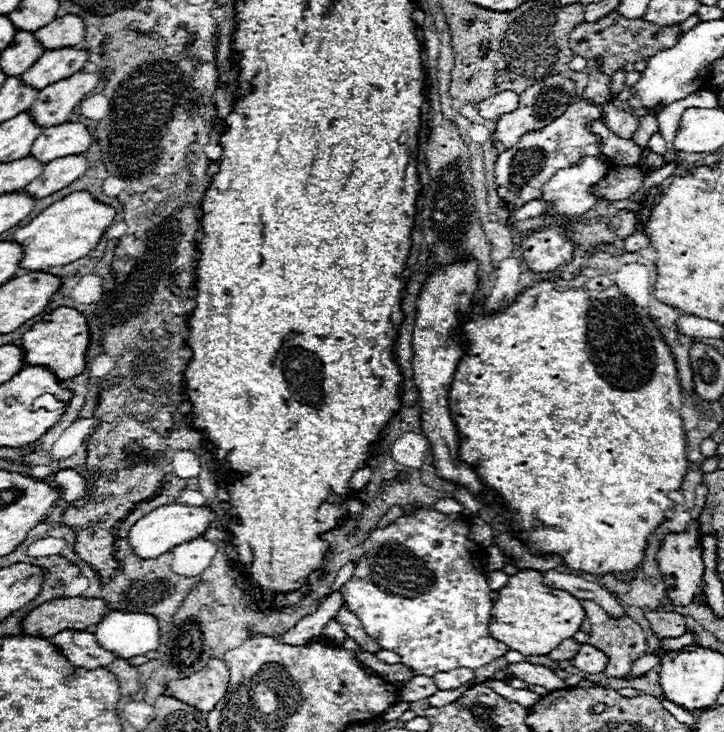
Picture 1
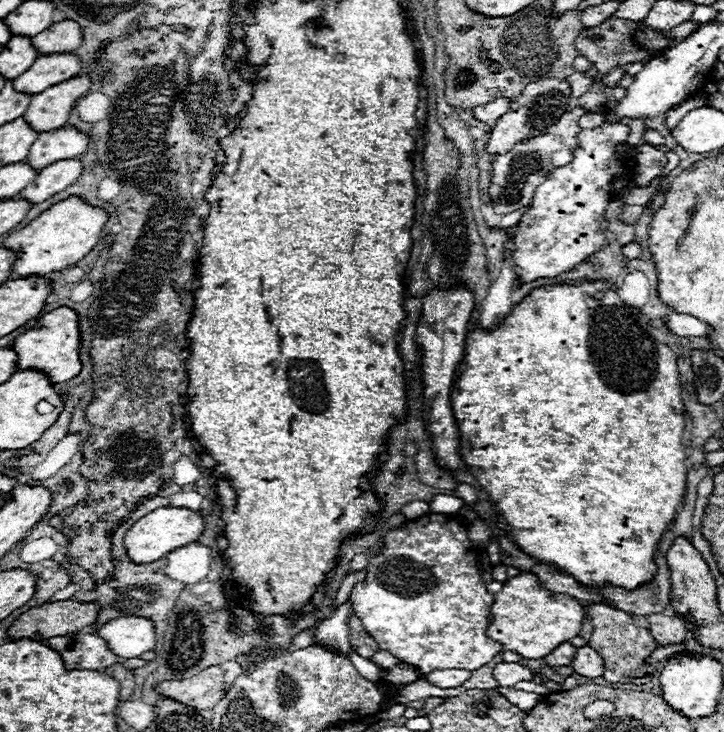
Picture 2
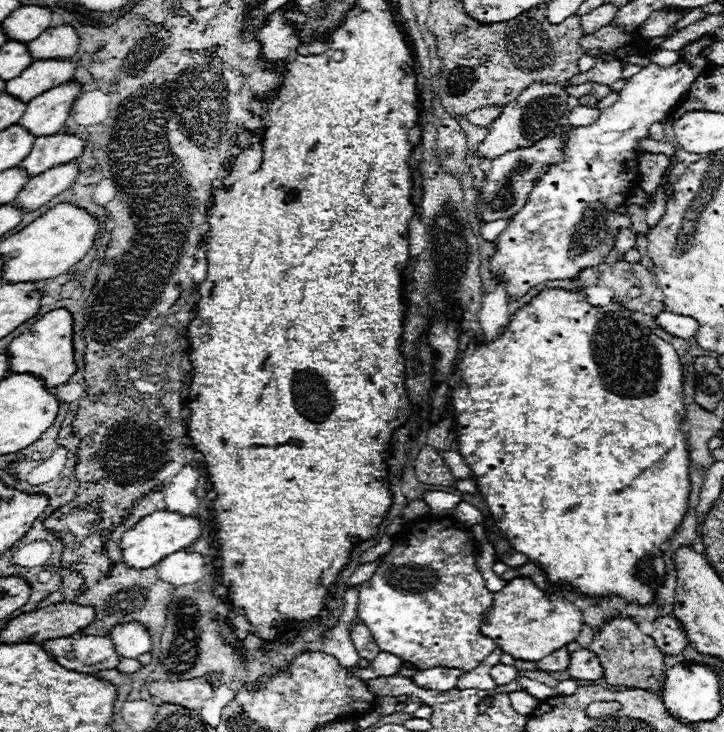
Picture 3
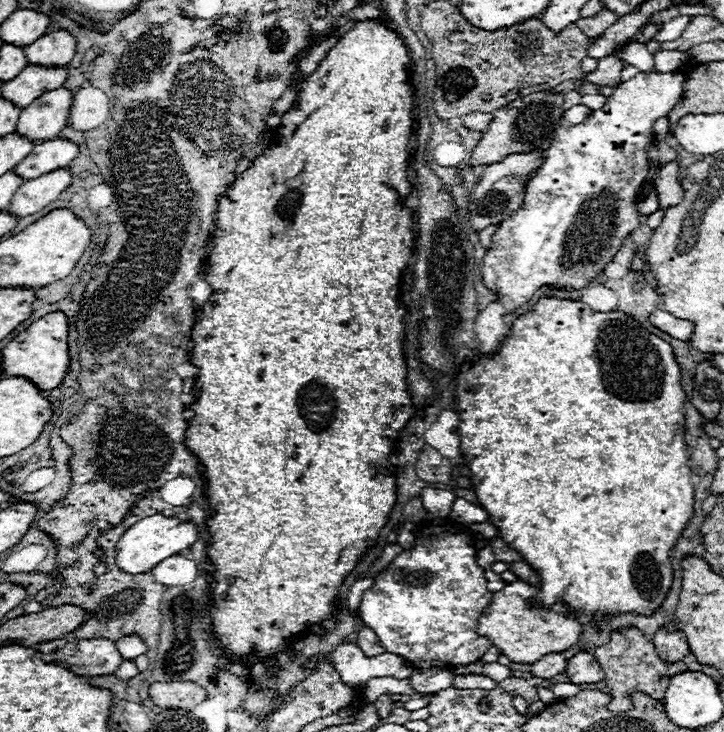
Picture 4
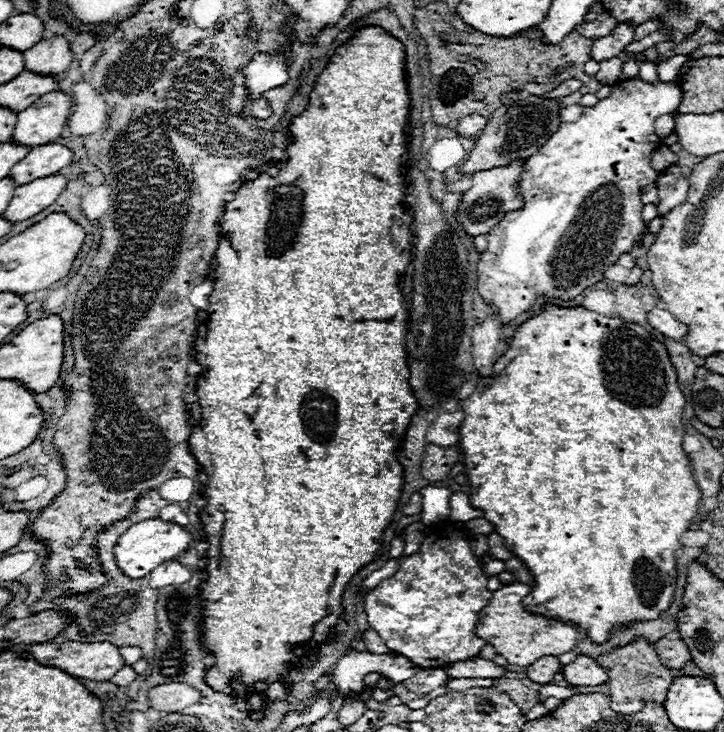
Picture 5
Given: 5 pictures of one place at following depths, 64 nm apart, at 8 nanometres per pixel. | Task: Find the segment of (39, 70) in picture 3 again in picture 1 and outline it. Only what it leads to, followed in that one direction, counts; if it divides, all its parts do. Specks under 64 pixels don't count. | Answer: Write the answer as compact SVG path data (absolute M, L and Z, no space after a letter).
M60 48L58 52L44 52L34 62L34 66L28 68L28 72L20 76L20 80L26 86L42 90L58 80L64 80L80 72L86 60L88 60L88 52L76 50L76 48Z

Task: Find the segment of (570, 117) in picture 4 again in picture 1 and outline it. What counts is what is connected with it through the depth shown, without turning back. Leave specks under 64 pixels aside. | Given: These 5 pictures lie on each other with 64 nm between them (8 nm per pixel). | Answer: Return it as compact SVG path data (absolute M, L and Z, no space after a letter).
M600 120L590 122L588 128L592 132L598 132L604 138L602 150L610 156L610 162L614 162L614 165L632 166L638 163L642 156L642 149L634 141L610 134L610 130Z

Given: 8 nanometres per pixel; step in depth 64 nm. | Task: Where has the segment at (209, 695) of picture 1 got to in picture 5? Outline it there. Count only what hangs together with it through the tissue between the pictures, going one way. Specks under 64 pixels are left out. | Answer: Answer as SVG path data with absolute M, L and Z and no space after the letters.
M184 682L160 684L150 690L150 708L164 712L164 714L182 712L184 708L196 704L198 700L200 700L200 692Z

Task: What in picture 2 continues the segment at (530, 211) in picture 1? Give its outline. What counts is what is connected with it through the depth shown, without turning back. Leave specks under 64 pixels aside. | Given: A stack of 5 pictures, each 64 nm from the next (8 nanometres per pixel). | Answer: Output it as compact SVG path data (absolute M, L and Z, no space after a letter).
M520 208L520 210L516 210L516 212L510 212L510 214L502 216L502 220L500 220L498 228L508 230L508 228L512 228L514 224L518 224L518 220L520 220L520 214L522 214L522 212L526 212L526 208Z

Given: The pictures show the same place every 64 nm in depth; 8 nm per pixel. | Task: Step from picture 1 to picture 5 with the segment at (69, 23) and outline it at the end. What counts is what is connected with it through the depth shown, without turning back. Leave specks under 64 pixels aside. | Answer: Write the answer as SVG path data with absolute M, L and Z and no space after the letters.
M62 36L40 40L24 52L24 68L42 76L60 76L72 62L72 52Z

